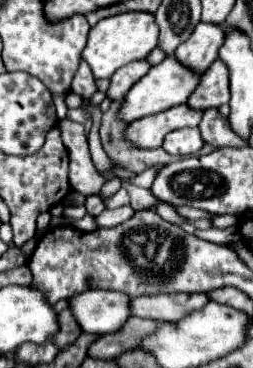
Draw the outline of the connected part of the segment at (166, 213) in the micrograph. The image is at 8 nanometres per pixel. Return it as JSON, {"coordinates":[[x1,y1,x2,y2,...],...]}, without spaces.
{"coordinates":[[160,202,158,205,153,207,153,209,150,209,152,211,155,211,161,217,171,223,175,224,183,224,186,222,185,218,177,213,173,207,167,203]]}

